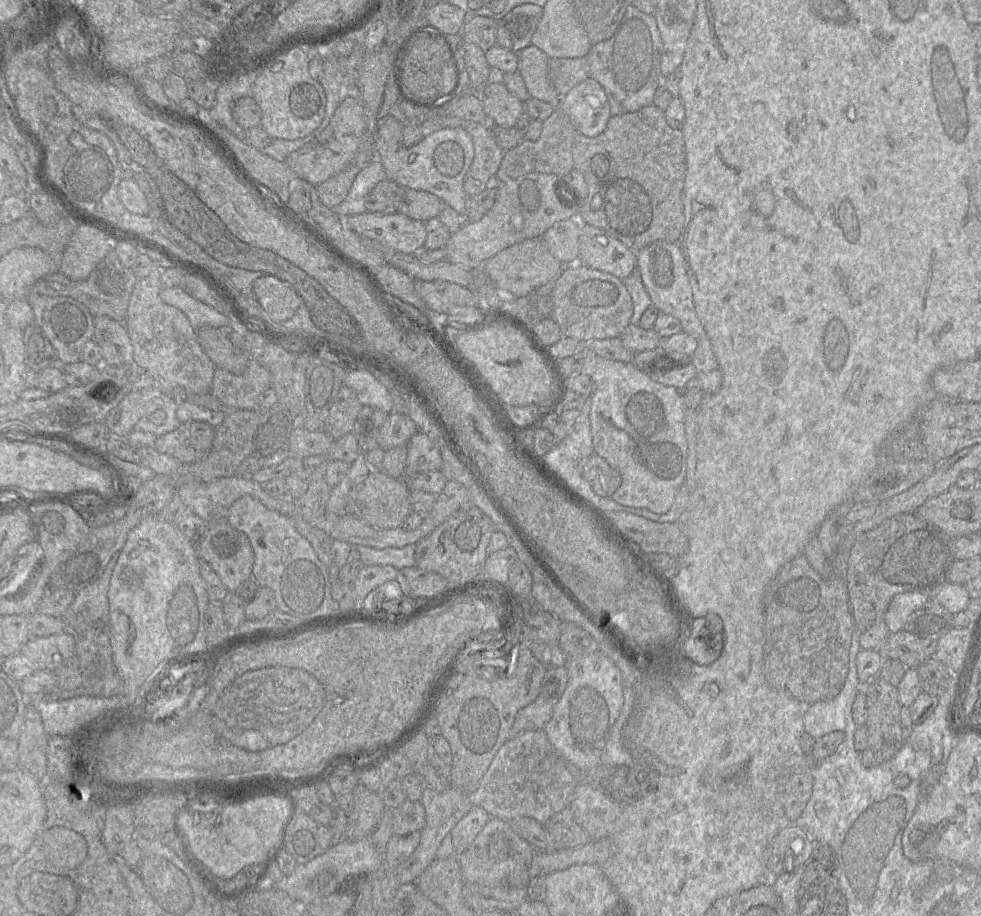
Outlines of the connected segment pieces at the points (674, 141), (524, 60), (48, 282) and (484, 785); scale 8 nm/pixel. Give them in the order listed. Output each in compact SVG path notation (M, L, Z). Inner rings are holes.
M652 104L635 112L611 115L606 129L598 136L576 133L571 154L574 168L581 172L588 188L587 198L578 213L580 223L606 231L636 253L656 241L678 243L684 225L682 191L686 151L682 130L668 125L664 111Z
M529 45L518 52L518 72L532 98L559 107L562 98L548 78L549 59L544 51Z
M112 247L112 250L97 264L86 279L74 281L60 271L54 271L36 281L31 287L30 294L70 297L85 305L93 317L107 316L116 322L124 323L129 298L137 281L138 278L131 269L122 265Z
M531 730L504 743L482 777L478 789L468 794L468 798L473 807L482 807L490 817L505 821L511 821L517 817L529 817L544 825L553 815L569 805L577 785L578 781L567 770L564 759L554 750L544 730Z

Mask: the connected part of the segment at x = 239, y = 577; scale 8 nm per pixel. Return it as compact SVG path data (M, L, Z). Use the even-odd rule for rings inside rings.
M227 520L207 524L206 534L197 548L198 556L217 573L230 594L236 593L239 586L252 577L254 553L250 540L244 533L234 529Z

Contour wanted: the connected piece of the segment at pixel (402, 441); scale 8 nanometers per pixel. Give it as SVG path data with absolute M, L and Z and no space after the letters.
M391 412L377 430L378 446L384 452L394 447L405 446L416 432L416 425L408 416Z

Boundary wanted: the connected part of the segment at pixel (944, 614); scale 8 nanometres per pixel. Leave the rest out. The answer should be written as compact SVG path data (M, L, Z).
M929 599L911 613L903 630L921 638L938 640L952 628L953 616L935 599Z

